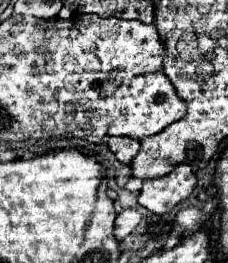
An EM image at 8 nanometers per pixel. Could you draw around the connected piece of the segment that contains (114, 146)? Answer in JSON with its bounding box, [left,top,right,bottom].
[107,136,139,164]

